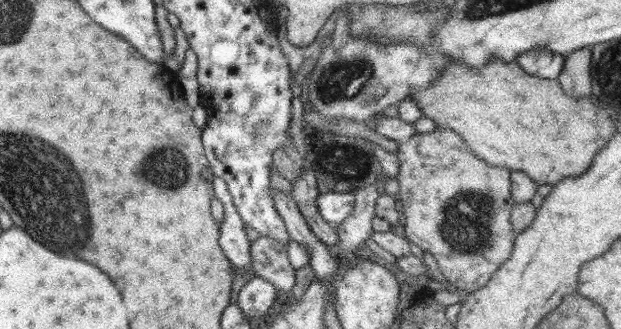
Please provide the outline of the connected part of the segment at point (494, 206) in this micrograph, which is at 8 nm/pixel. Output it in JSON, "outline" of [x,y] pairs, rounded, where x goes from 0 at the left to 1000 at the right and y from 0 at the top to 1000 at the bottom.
{"outline":[[[723,392],[671,401],[662,422],[641,438],[638,471],[643,483],[643,526],[638,541],[644,578],[638,602],[649,617],[649,653],[655,675],[654,726],[700,781],[720,857],[747,891],[767,888],[820,787],[833,720],[821,672],[821,647],[829,620],[821,584],[821,514],[781,495],[755,459],[739,407]]]}

